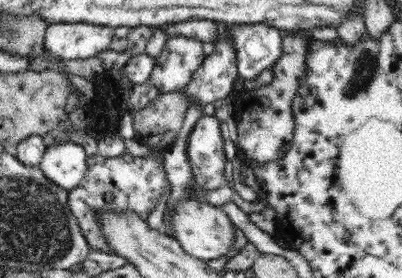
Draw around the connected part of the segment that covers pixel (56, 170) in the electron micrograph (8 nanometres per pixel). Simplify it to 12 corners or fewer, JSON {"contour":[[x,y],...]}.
{"contour":[[54,141],[40,163],[59,187],[78,190],[88,169],[83,146]]}

